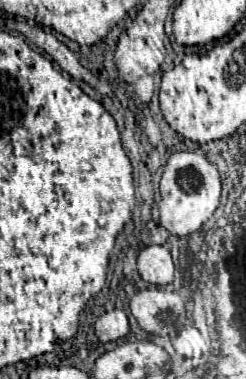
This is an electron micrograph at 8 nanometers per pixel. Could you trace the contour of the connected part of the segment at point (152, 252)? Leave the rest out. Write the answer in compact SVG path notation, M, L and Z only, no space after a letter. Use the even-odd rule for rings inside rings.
M163 245L145 247L137 257L137 269L141 277L153 285L169 285L173 281L173 271L175 271L171 253Z

